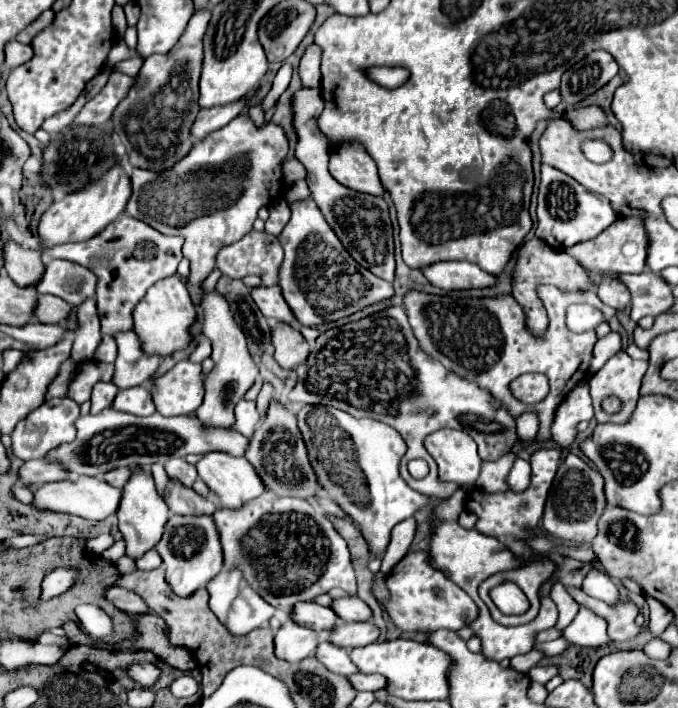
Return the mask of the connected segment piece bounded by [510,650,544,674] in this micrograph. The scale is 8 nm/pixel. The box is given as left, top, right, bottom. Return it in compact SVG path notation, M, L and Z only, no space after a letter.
M532 650L532 652L528 652L528 654L514 656L512 662L510 662L510 666L512 666L514 670L526 674L526 672L528 672L530 668L534 668L542 658L544 658L544 652L540 652L540 650Z

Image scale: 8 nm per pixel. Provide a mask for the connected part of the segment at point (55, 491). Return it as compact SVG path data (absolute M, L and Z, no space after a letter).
M70 476L58 482L48 482L42 484L40 488L34 490L34 500L32 506L36 510L52 510L52 512L66 512L74 516L82 516L88 520L104 520L110 514L116 514L118 504L120 504L122 490L106 484L100 478L90 478L90 476Z

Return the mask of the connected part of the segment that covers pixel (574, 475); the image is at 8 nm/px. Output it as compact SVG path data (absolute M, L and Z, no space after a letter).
M570 452L560 464L554 484L550 488L542 516L542 528L556 540L568 544L590 544L592 538L598 534L598 520L604 508L606 508L604 478L600 476L598 470L594 470L592 466L588 466L584 460Z

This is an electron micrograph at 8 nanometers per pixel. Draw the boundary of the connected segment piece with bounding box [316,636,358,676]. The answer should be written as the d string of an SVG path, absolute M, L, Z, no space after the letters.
M320 636L320 644L316 650L316 658L334 674L342 674L342 676L352 676L358 672L356 664L352 664L350 660L350 652L346 648L334 646L328 636Z

